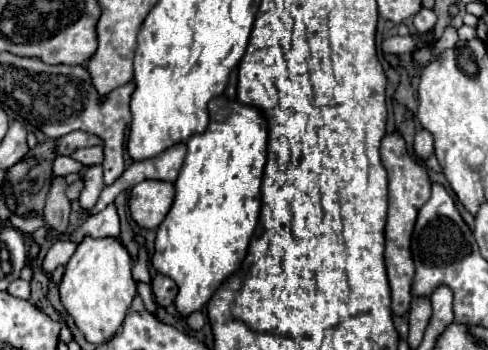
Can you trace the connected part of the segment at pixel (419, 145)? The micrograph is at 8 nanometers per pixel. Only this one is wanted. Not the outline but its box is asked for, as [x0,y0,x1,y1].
[414,130,434,158]

